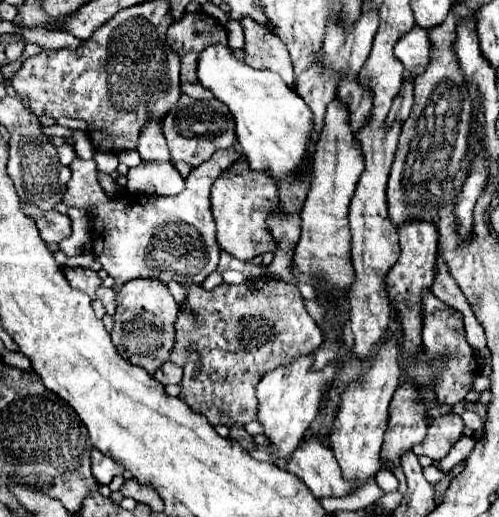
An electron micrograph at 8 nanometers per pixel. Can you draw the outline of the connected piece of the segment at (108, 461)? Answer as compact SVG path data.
M92 450L92 474L100 484L110 484L110 480L122 472L124 468L118 466L112 458L106 458L100 450Z

